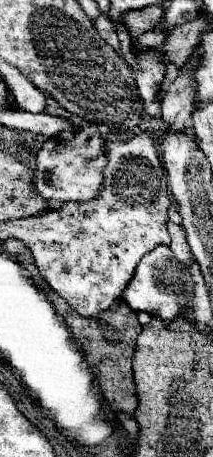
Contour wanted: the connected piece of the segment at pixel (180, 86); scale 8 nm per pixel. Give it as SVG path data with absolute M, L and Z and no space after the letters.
M186 67L178 73L172 87L162 93L162 129L182 131L192 117L194 91L190 91L190 79L186 79Z

